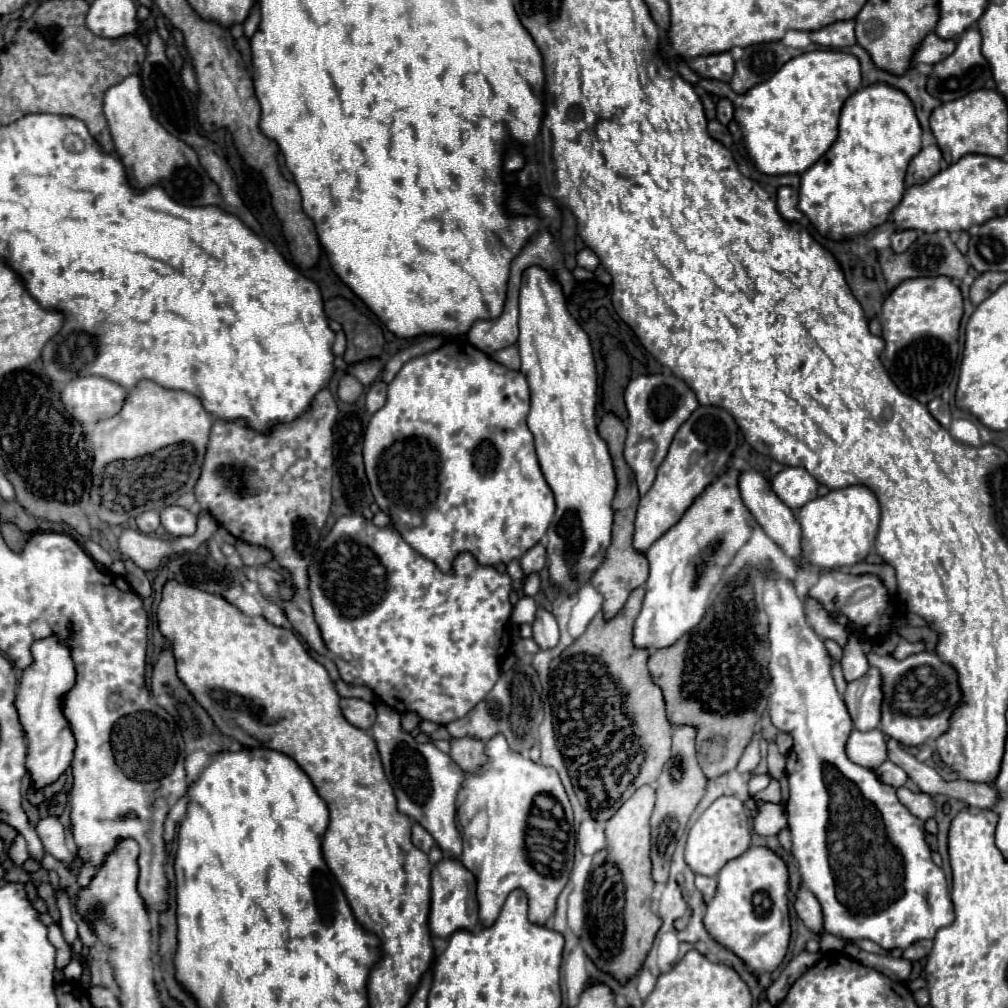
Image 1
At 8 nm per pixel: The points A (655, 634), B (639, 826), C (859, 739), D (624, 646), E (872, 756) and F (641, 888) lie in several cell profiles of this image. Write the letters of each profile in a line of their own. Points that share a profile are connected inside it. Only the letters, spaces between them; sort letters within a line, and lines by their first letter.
A
B F
C E
D

